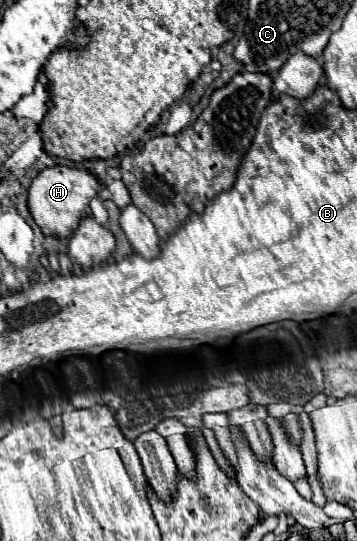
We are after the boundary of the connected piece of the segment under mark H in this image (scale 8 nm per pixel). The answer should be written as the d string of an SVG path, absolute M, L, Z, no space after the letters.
M65 165L47 167L31 183L29 195L27 195L27 207L33 221L39 225L45 237L69 239L79 227L79 221L91 215L89 201L99 197L99 189L101 189L99 181L87 171L65 167Z

